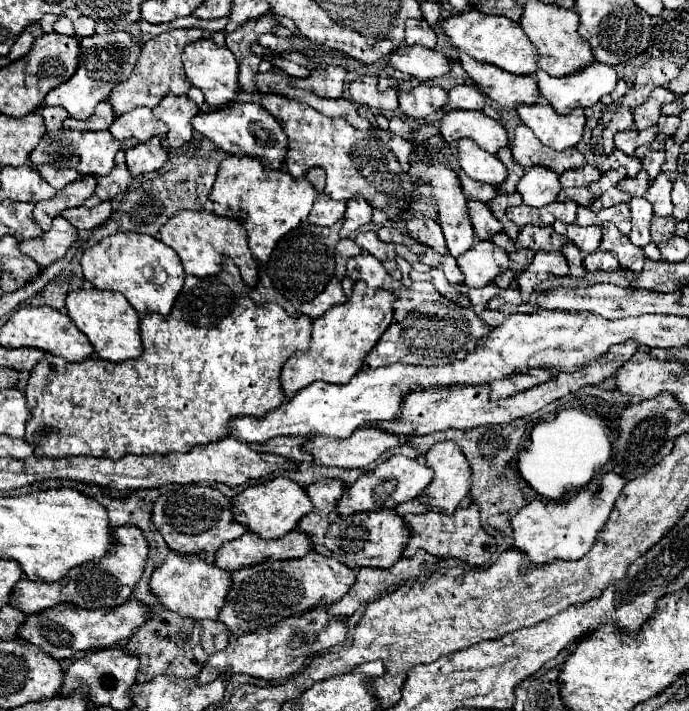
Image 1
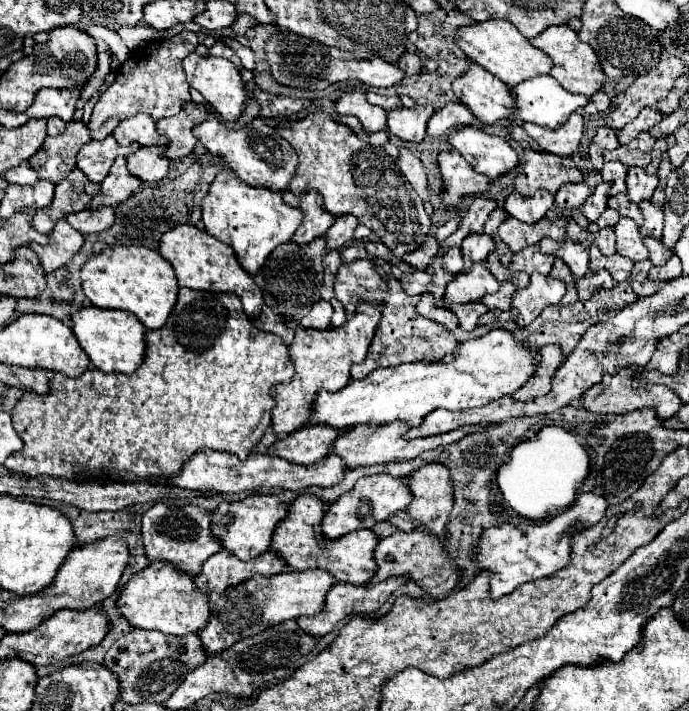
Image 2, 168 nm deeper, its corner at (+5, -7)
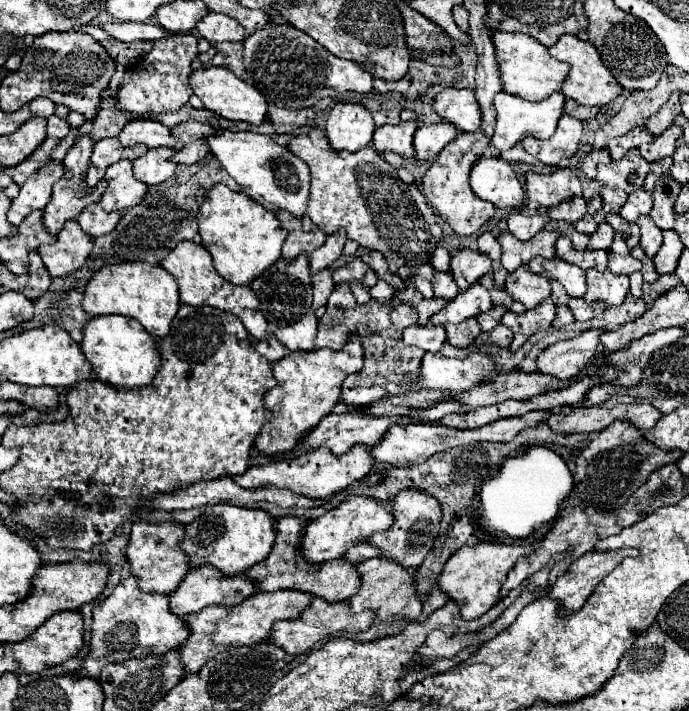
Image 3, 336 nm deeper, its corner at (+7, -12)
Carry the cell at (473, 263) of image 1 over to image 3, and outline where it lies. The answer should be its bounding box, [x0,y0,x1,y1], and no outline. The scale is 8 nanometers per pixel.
[428,284,492,324]

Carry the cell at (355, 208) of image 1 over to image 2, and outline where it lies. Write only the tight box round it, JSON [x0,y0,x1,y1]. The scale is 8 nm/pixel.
[324,215,358,251]

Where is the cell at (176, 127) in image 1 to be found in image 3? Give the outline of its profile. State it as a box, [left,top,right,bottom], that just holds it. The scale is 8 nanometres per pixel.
[170,120,216,164]

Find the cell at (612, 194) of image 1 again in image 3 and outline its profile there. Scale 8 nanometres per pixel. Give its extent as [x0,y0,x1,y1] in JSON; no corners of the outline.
[588,222,614,250]

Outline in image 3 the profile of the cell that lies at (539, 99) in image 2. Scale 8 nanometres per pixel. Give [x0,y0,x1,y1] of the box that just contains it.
[492,92,566,150]

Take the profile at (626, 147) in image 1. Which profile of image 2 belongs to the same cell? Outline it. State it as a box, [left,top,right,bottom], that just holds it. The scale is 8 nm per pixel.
[604,139,654,167]

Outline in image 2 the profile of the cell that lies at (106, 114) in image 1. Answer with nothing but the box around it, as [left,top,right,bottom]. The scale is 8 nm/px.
[28,121,90,183]

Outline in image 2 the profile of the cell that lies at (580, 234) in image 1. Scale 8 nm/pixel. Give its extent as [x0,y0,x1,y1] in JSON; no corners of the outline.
[538,239,588,279]

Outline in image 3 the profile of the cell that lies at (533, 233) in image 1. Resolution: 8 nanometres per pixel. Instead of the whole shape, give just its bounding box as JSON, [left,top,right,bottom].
[504,264,550,308]

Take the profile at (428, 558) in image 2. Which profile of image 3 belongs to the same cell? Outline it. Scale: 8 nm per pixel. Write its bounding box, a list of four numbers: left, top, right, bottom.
[348,558,422,622]

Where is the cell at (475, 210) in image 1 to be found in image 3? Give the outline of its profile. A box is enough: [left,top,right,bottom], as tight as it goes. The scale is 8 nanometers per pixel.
[450,250,492,290]

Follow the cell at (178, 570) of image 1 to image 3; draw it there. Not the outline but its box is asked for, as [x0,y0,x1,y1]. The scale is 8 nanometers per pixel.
[80,576,188,678]

